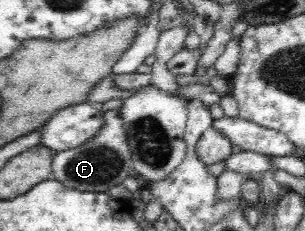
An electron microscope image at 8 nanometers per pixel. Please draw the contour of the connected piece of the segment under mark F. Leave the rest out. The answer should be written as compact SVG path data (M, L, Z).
M107 111L104 115L105 125L91 141L67 151L54 152L51 177L65 187L82 192L105 193L135 175L131 150L118 111Z

